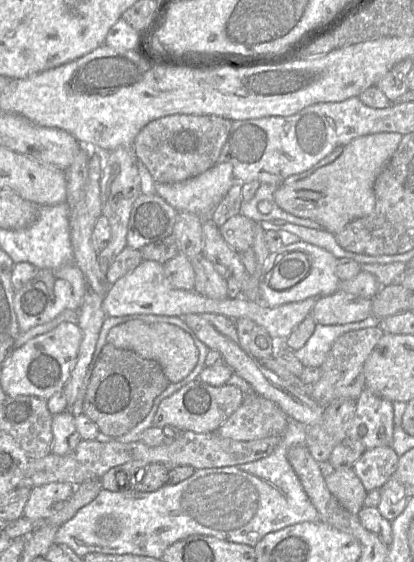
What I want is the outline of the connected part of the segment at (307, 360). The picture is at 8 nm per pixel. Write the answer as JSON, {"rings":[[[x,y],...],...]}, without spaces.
{"rings":[[[372,314],[359,322],[346,323],[342,325],[322,325],[316,324],[312,336],[306,344],[295,351],[295,356],[304,367],[320,367],[327,358],[327,355],[334,342],[343,334],[368,327],[375,327],[380,324],[380,320]]]}

